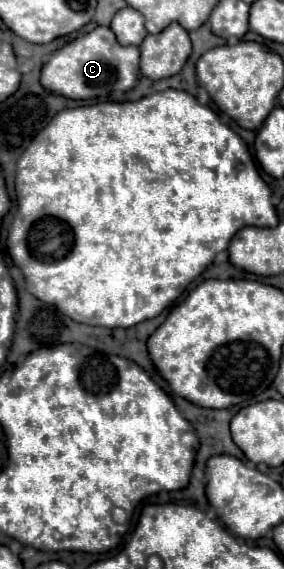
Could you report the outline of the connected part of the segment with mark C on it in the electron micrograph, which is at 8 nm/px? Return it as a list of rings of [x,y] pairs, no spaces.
[[[96,28],[62,46],[42,68],[42,86],[72,100],[108,96],[112,90],[130,90],[138,82],[138,46],[120,46],[110,28]]]

